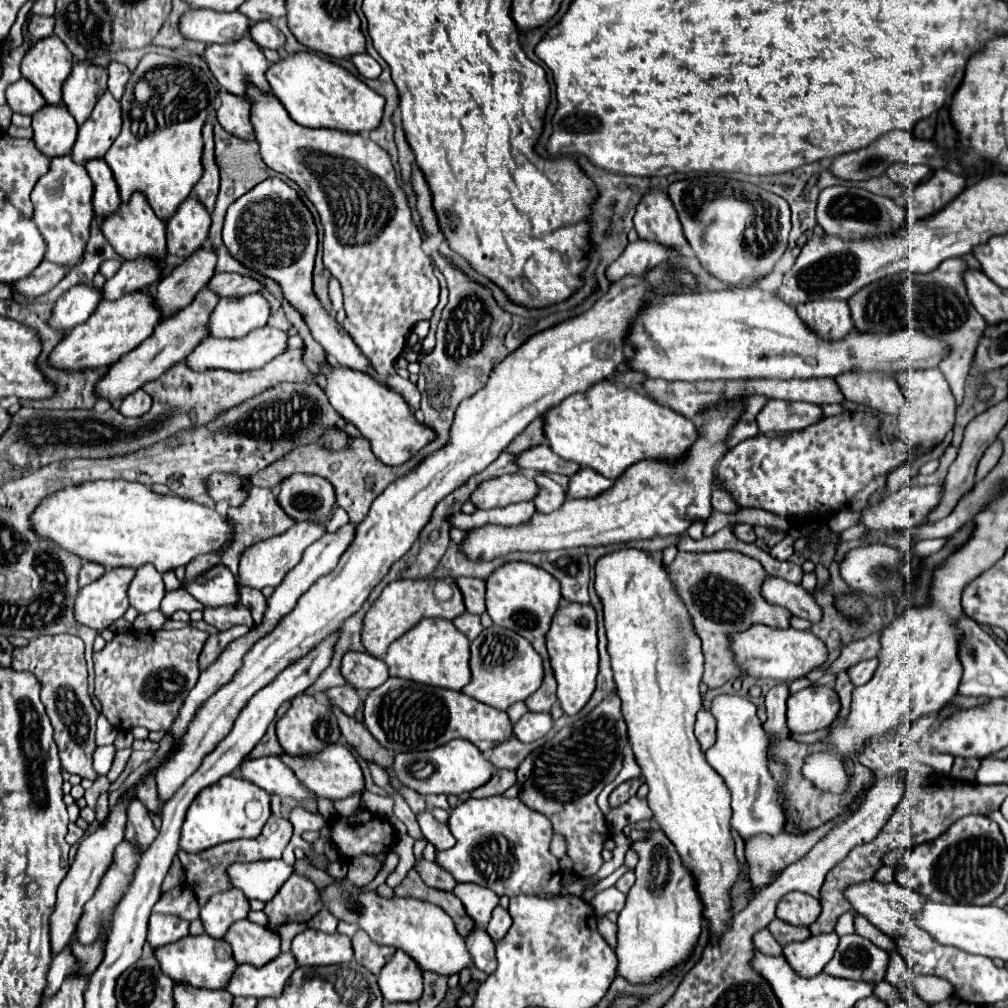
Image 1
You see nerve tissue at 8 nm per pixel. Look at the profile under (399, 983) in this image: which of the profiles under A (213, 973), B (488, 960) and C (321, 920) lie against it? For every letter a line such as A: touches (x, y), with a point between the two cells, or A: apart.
A: apart
B: apart
C: apart

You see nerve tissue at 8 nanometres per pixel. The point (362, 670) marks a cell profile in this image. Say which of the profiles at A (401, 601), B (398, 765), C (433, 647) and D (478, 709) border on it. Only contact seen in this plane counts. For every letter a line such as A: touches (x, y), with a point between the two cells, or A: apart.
A: touches (374, 656)
B: apart
C: touches (386, 667)
D: touches (377, 686)

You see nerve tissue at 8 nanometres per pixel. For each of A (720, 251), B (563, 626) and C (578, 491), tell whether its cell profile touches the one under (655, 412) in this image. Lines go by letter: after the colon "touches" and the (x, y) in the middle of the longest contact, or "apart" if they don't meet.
A: apart
B: apart
C: touches (598, 472)

